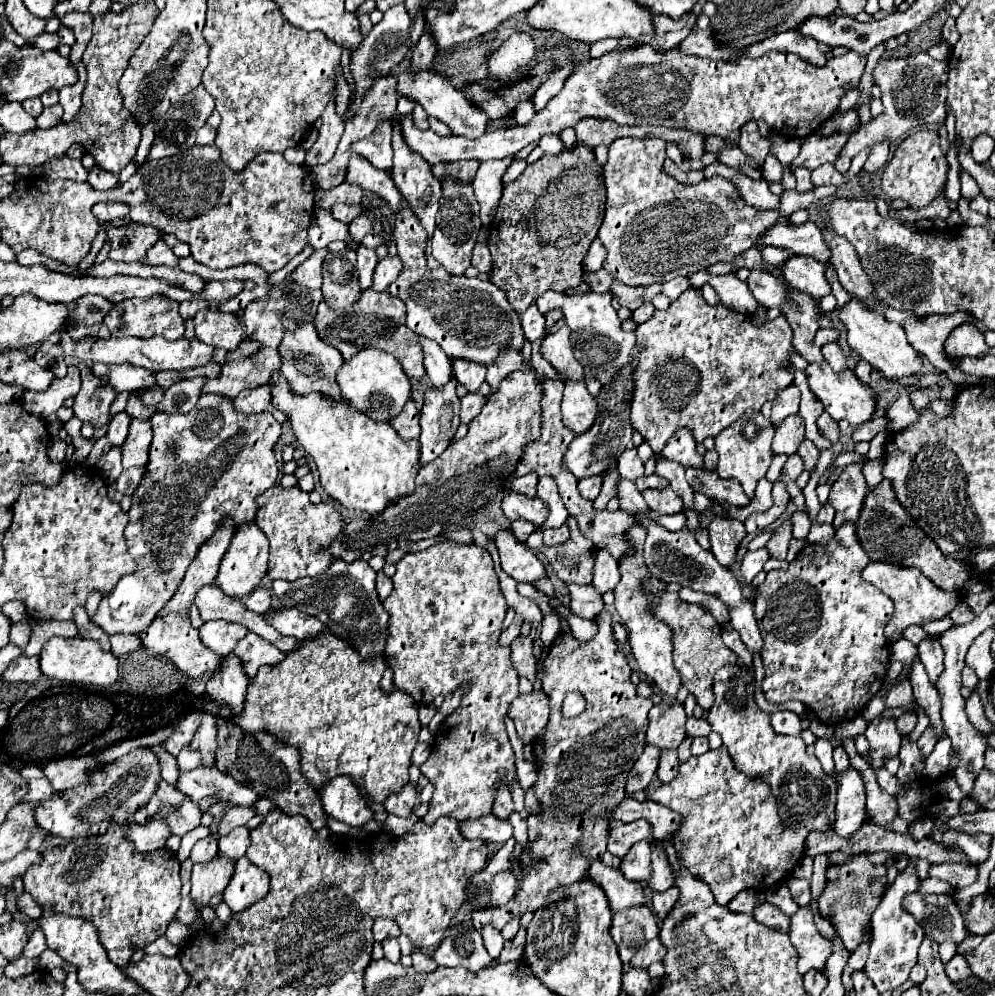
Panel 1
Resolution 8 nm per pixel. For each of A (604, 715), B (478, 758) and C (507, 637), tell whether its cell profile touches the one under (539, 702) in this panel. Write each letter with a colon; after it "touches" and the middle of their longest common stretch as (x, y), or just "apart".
A: touches (544, 726)
B: touches (509, 703)
C: apart

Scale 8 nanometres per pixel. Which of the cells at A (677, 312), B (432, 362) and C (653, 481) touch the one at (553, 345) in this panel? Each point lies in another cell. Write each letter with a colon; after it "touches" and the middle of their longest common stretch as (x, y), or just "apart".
A: apart
B: apart
C: apart

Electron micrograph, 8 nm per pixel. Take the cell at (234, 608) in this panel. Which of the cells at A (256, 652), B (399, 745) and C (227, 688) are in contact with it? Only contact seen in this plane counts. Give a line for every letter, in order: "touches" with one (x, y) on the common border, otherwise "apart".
A: touches (267, 640)
B: touches (294, 650)
C: apart

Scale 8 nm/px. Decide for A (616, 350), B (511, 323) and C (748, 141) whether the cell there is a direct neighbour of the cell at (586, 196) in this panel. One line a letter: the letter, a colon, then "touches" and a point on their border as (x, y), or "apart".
A: touches (548, 290)
B: touches (506, 296)
C: apart

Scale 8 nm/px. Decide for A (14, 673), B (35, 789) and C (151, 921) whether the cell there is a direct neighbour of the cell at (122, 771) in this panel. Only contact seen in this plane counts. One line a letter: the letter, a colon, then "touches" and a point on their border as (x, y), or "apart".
A: apart
B: touches (49, 798)
C: touches (98, 834)

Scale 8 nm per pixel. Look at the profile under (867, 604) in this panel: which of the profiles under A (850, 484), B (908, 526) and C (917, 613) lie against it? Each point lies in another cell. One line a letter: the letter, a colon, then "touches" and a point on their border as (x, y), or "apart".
A: touches (843, 524)
B: touches (859, 542)
C: touches (884, 595)

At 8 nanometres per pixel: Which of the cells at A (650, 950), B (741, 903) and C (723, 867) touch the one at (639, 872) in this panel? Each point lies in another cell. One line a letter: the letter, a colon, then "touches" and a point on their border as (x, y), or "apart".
A: apart
B: apart
C: apart

